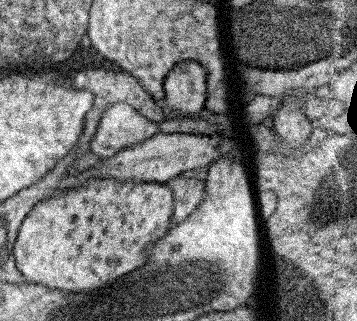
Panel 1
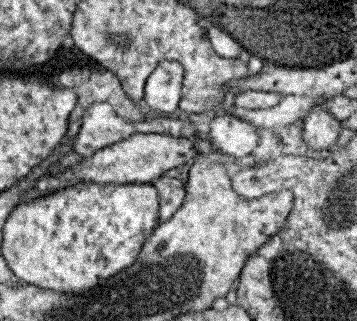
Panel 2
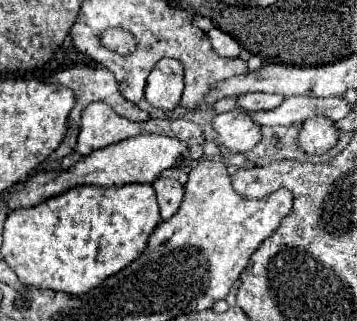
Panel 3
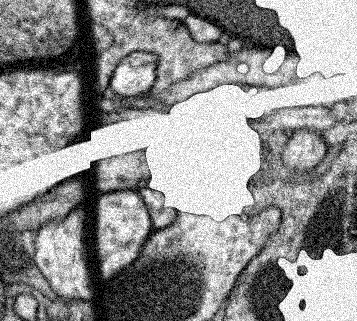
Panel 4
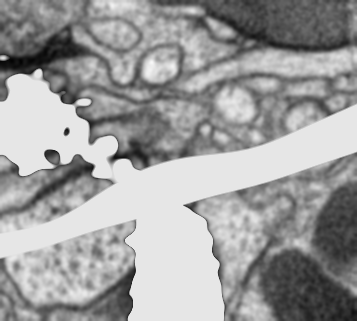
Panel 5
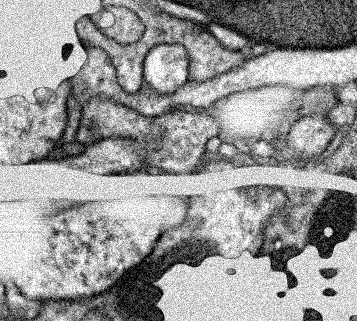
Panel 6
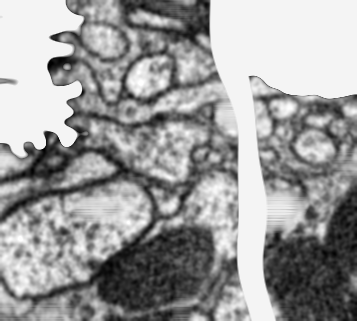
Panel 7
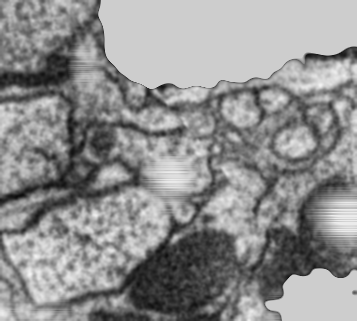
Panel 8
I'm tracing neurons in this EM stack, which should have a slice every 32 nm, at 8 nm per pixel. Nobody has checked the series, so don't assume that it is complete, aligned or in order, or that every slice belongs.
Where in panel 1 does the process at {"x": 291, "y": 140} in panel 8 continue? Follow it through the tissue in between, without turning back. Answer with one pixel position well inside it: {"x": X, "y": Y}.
{"x": 292, "y": 126}

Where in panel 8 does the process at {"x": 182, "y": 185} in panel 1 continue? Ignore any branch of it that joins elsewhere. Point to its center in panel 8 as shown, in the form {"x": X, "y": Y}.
{"x": 183, "y": 211}

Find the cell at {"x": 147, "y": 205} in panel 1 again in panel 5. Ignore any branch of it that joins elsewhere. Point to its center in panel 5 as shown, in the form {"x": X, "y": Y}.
{"x": 75, "y": 258}

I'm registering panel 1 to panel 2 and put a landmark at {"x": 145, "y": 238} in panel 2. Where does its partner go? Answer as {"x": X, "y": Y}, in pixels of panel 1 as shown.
{"x": 159, "y": 238}

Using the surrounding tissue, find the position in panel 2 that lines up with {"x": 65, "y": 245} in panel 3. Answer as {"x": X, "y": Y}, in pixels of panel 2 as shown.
{"x": 65, "y": 245}

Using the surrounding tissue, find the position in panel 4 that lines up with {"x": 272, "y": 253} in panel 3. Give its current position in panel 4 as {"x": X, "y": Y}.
{"x": 259, "y": 272}

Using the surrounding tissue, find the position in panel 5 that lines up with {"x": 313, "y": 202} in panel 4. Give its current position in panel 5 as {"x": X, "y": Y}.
{"x": 328, "y": 192}

